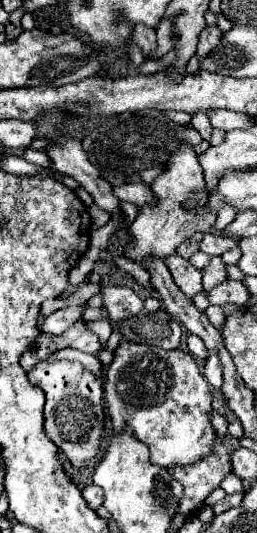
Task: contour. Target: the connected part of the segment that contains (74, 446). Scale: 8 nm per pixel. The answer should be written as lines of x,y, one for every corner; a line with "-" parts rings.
57,351
53,353
53,357
39,361
31,371
27,371
27,379
31,385
39,387
45,393
45,431
47,437
57,445
57,449
75,465
75,467
83,467
93,463
93,459
97,459
101,455
99,449
99,441
103,435
103,381
101,381
101,361
95,355
85,357
83,361
79,361
81,357
71,357
77,351

